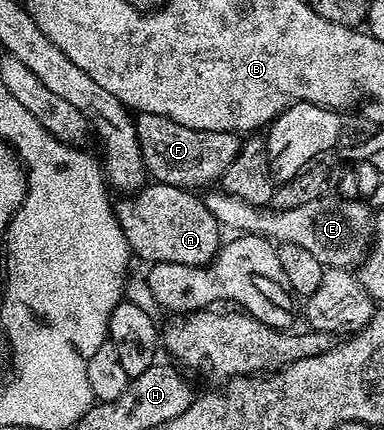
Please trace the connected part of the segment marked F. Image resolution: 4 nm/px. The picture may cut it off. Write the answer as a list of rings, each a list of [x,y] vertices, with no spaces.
[[[141,113],[135,117],[137,143],[141,147],[143,167],[158,184],[172,185],[178,189],[199,191],[202,185],[218,182],[229,171],[229,163],[237,159],[241,137],[225,131],[197,131],[193,127],[181,127],[173,119]]]

